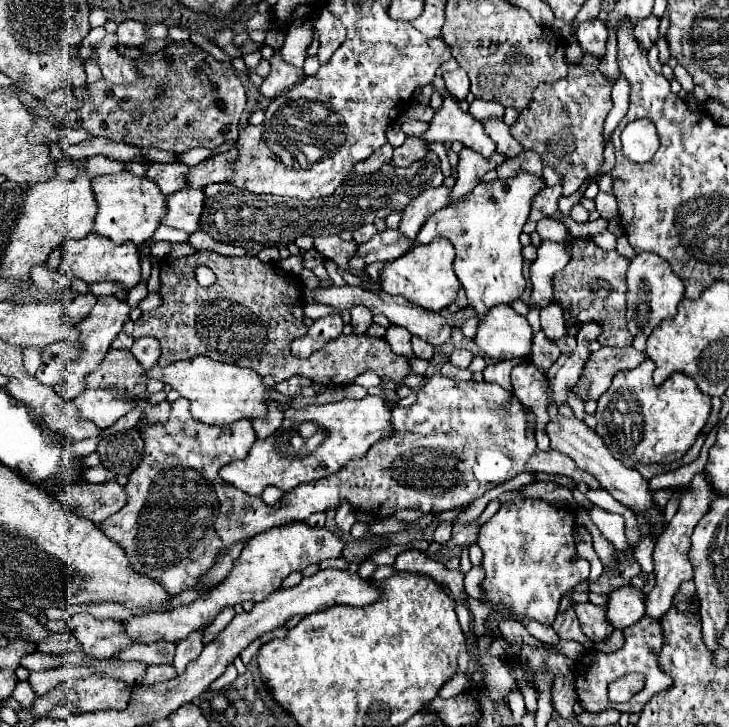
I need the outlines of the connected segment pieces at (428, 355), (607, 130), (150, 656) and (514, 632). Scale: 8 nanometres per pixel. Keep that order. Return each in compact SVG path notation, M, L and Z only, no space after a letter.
M413 336L411 344L413 344L413 354L415 354L417 358L423 358L423 360L427 360L427 362L433 358L435 348L433 348L431 344L425 344L425 340L419 340L417 336Z
M621 76L617 80L617 84L613 86L613 108L605 120L605 128L603 128L603 138L605 142L611 140L611 134L613 130L617 128L617 124L621 122L621 118L625 116L627 112L627 102L629 102L629 84L627 80Z
M153 642L153 644L133 644L119 654L121 660L137 660L143 664L171 664L175 656L175 644Z
M501 620L499 622L499 630L501 630L501 634L503 634L503 638L509 642L509 644L517 644L517 646L521 646L523 642L527 642L527 644L533 644L533 646L537 646L537 648L541 648L541 644L525 630L525 626L521 624L521 622L515 622L515 620Z

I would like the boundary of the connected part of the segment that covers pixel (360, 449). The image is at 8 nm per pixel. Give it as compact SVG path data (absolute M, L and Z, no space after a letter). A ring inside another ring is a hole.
M367 396L363 400L345 398L335 404L307 406L301 410L289 408L277 432L273 432L265 440L257 440L243 460L233 460L231 464L223 466L219 470L219 476L227 484L233 484L235 488L241 488L251 496L261 496L265 486L277 486L279 490L289 492L297 484L331 476L333 472L339 472L349 460L365 456L367 450L377 440L387 438L391 434L393 428L389 420L391 420L391 410L383 404L381 396ZM305 422L313 422L321 430L319 432L323 434L321 444L311 448L305 446L307 440L299 436L299 428Z

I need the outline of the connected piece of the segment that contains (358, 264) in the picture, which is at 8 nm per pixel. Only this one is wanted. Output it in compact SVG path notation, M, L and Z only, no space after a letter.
M383 230L377 232L369 242L359 244L357 254L349 260L351 268L365 268L371 262L391 262L399 256L403 256L411 244L405 240L405 236L397 230Z

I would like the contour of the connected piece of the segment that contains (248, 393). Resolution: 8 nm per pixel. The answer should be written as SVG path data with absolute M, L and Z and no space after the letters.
M195 356L191 360L169 364L167 368L157 366L153 370L147 370L145 376L159 378L163 384L169 384L173 390L185 396L191 402L191 416L203 424L225 426L243 418L253 420L267 414L267 406L263 404L263 400L267 398L263 378L249 368L239 368L235 364L223 364L205 356Z

